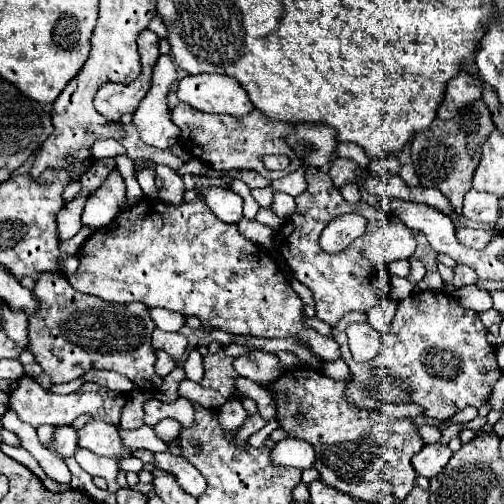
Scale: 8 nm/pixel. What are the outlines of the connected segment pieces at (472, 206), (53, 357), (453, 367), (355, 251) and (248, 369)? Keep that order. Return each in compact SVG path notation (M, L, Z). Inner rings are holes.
M469 190L465 194L465 204L463 204L463 216L473 220L473 222L487 222L495 224L501 216L499 210L499 198L487 192L477 192Z
M59 270L57 274L41 274L33 294L39 304L39 314L29 316L27 350L35 356L35 362L39 362L53 384L71 382L89 370L113 370L127 376L145 392L161 386L163 380L153 370L151 334L155 322L151 320L147 306L141 306L141 302L113 304L81 294L69 286Z
M415 292L409 298L401 300L397 304L391 330L383 340L383 354L389 372L399 376L399 380L405 380L413 392L405 396L401 390L383 384L377 386L377 390L383 390L389 402L415 402L425 408L425 416L439 420L453 418L465 406L479 408L483 404L483 398L489 398L493 384L501 378L495 350L487 342L487 330L481 324L479 316L473 310L461 308L461 304L445 292Z
M305 172L305 180L307 180L307 190L295 198L295 212L291 214L291 218L285 220L285 224L275 234L275 244L283 254L283 258L287 260L289 268L293 270L293 276L313 292L317 318L327 322L329 326L335 326L347 312L351 310L369 312L383 298L389 298L389 290L391 290L389 270L385 266L381 268L381 266L373 266L371 262L365 262L361 254L369 236L381 226L381 222L387 216L383 210L373 208L367 202L349 204L341 196L339 188L333 184L329 174L325 172L309 172L309 174ZM343 214L365 216L365 220L369 220L367 230L349 248L341 250L339 254L327 254L319 246L319 236L331 220Z
M269 352L243 354L243 356L235 358L233 366L239 376L253 380L259 386L269 386L267 382L275 382L285 372L283 366L279 364L277 356L269 354Z

